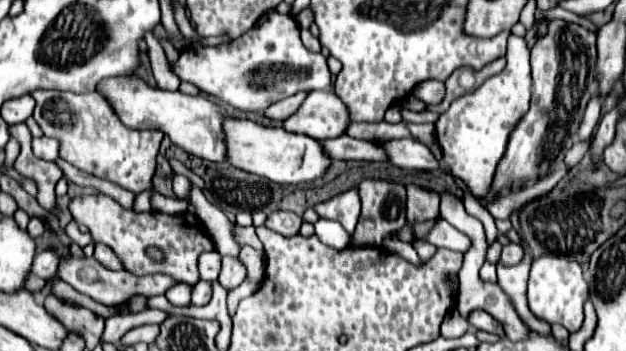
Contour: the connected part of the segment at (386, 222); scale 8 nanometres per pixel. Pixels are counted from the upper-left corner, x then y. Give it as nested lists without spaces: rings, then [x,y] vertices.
[[[375,178],[361,180],[359,184],[361,196],[361,216],[355,226],[355,234],[351,236],[357,246],[381,246],[383,238],[389,232],[397,232],[405,226],[405,186],[397,182],[383,182]]]

